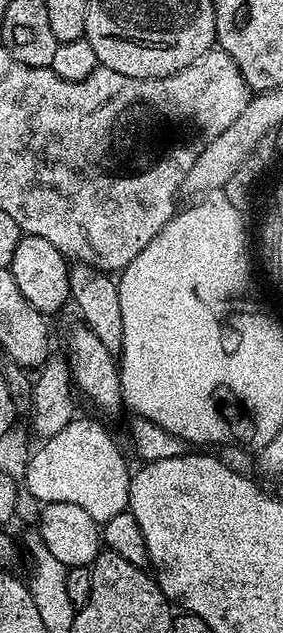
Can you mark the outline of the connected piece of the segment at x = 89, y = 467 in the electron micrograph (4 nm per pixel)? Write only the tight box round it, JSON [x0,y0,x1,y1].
[24,417,131,524]

